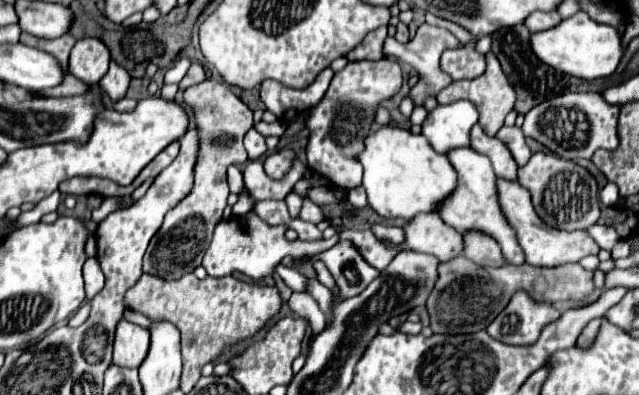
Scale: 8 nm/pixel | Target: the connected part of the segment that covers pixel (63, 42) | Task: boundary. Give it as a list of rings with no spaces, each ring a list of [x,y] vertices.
[[[22,33],[20,35],[20,43],[28,45],[28,47],[36,47],[36,49],[42,49],[50,55],[54,55],[60,63],[60,67],[64,71],[68,71],[68,55],[76,43],[76,39],[72,35],[62,35],[58,39],[40,39],[40,37],[32,37],[32,35],[26,35]]]

